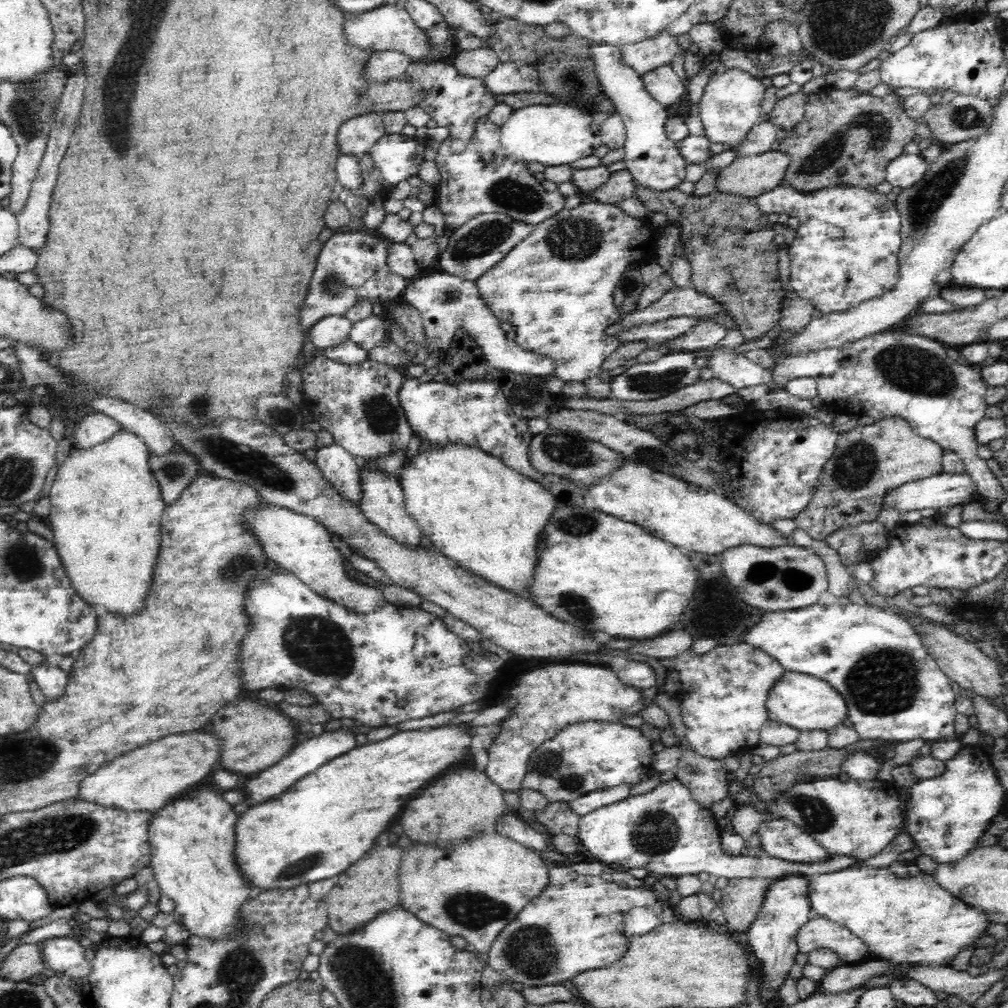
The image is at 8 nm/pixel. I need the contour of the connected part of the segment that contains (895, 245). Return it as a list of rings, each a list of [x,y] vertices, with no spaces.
[[[778,185],[764,192],[760,203],[761,211],[766,215],[786,212],[788,216],[796,216],[794,240],[789,244],[790,284],[794,291],[814,305],[820,314],[852,308],[863,300],[886,292],[899,279],[901,216],[886,195],[854,186],[830,186],[808,194]]]

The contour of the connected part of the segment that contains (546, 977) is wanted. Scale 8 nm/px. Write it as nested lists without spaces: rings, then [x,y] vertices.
[[[552,866],[543,889],[502,929],[489,951],[490,967],[505,978],[505,982],[521,982],[524,986],[562,985],[571,976],[610,966],[626,950],[628,937],[622,935],[623,914],[631,906],[651,907],[659,895],[650,887],[622,888],[606,882],[604,876],[584,876],[571,866]]]

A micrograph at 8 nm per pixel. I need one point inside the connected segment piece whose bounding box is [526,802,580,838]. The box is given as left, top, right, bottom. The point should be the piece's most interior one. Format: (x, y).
(557, 818)

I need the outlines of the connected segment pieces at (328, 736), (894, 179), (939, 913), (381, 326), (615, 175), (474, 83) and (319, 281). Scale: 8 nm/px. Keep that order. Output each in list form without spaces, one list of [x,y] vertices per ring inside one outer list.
[[[344,726],[344,728],[338,728],[338,730],[332,730],[332,732],[323,732],[318,736],[311,737],[309,740],[304,740],[292,750],[287,755],[284,755],[278,762],[270,765],[267,769],[260,771],[256,777],[251,778],[242,785],[246,789],[246,795],[250,796],[244,804],[248,806],[257,803],[258,801],[263,801],[269,799],[270,797],[275,797],[278,793],[281,793],[284,789],[287,789],[294,781],[302,778],[306,773],[314,772],[314,768],[326,764],[326,760],[332,760],[334,756],[340,756],[352,748],[356,748],[358,743],[356,743],[356,730],[354,726]]]
[[[903,152],[888,163],[885,180],[892,186],[908,188],[924,176],[928,163],[926,157],[920,153],[906,154]]]
[[[862,865],[810,878],[807,882],[807,900],[812,917],[826,918],[839,926],[850,928],[870,946],[873,957],[892,965],[950,965],[954,956],[957,956],[956,952],[969,946],[975,947],[976,940],[986,935],[987,928],[991,925],[986,916],[982,916],[981,910],[978,912],[974,908],[966,908],[966,904],[950,896],[950,892],[938,888],[930,874],[920,872],[916,876],[898,878],[889,867]]]
[[[372,313],[362,320],[353,322],[349,339],[369,351],[382,339],[388,338],[388,330],[389,324],[385,315],[376,316]]]
[[[628,169],[611,173],[610,180],[596,192],[584,195],[584,199],[617,204],[636,195],[636,183]]]
[[[411,61],[401,81],[420,86],[423,99],[418,102],[418,107],[430,115],[438,126],[446,126],[452,137],[469,137],[473,133],[475,120],[487,116],[499,102],[484,79],[462,75],[454,63]]]
[[[372,232],[333,234],[318,258],[310,292],[306,296],[300,316],[302,328],[308,332],[309,328],[312,328],[323,316],[330,316],[332,313],[344,315],[345,310],[358,299],[370,299],[372,304],[379,300],[385,306],[393,298],[404,294],[407,280],[390,272],[386,253],[388,253],[386,243]]]

